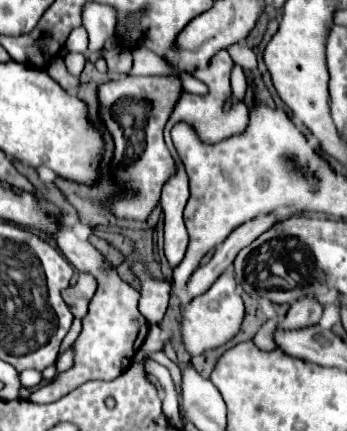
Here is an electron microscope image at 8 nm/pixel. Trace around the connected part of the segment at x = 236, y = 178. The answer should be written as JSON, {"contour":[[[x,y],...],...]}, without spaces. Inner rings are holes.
{"contour":[[[252,104],[248,108],[248,128],[220,144],[202,146],[190,124],[174,124],[172,140],[190,178],[190,200],[184,210],[190,240],[184,260],[174,268],[174,292],[188,282],[204,254],[222,244],[232,228],[278,208],[314,214],[320,208],[318,174],[328,170],[330,164],[308,144],[302,130],[282,108]],[[310,172],[318,174],[310,180]]]}

